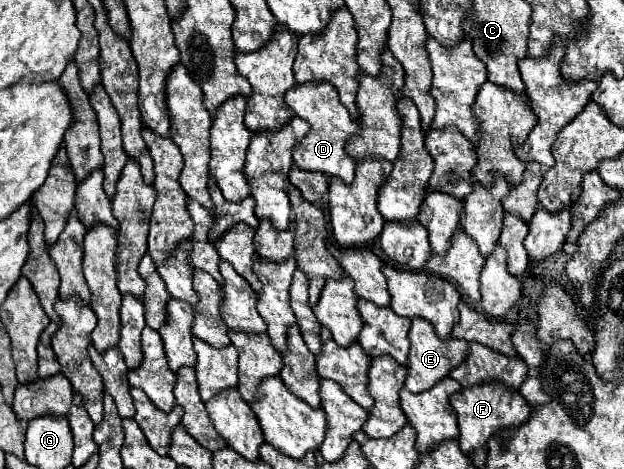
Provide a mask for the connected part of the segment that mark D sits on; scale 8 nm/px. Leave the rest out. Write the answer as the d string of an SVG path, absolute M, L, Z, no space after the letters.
M312 80L312 82L296 84L294 88L290 88L286 92L284 100L302 120L306 120L310 124L310 130L306 132L306 136L292 148L294 164L302 170L316 170L316 172L322 172L326 176L338 176L346 184L352 184L354 160L346 154L344 144L350 136L354 136L358 132L358 124L350 118L348 110L338 100L336 88L330 82Z

